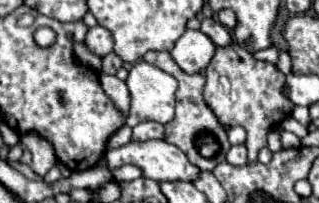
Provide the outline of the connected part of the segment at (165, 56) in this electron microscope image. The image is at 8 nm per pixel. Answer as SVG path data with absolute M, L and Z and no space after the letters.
M149 51L149 53L143 55L143 59L147 63L151 63L151 65L157 65L165 73L171 73L179 81L175 119L165 125L165 141L177 145L187 155L187 159L193 165L197 165L201 171L213 171L215 165L219 165L221 161L225 161L225 155L227 155L231 143L227 139L227 129L217 121L215 113L209 109L209 105L203 99L205 77L201 73L195 73L195 75L183 73L175 65L175 61L171 59L171 55L167 51Z

